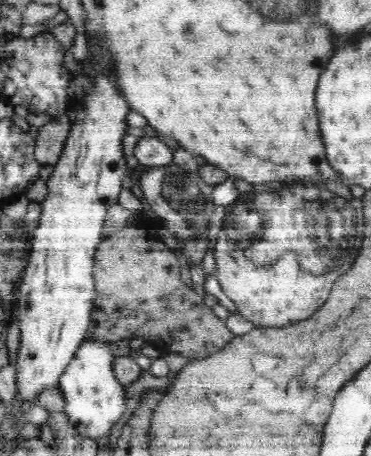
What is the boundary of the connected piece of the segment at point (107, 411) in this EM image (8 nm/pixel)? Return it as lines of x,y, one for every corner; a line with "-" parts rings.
98,339
84,340
82,344
79,344
78,350
75,352
75,357
67,365
64,374
58,380
58,389
64,393
64,408
62,413
66,415
68,422
72,423
78,434
82,437
96,439
98,437
108,437
112,426
118,422
118,419
126,408
126,399
124,386
118,381
117,376
113,372
114,353
112,353
112,347
115,345

